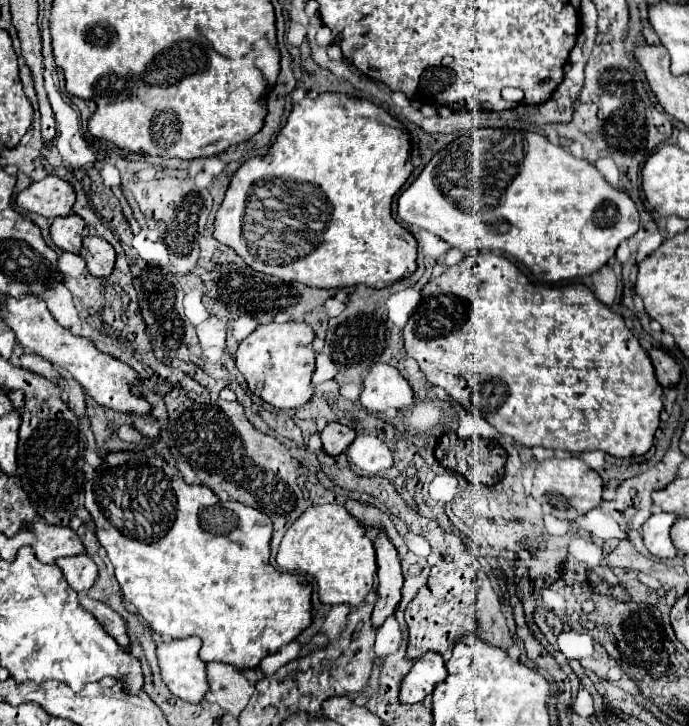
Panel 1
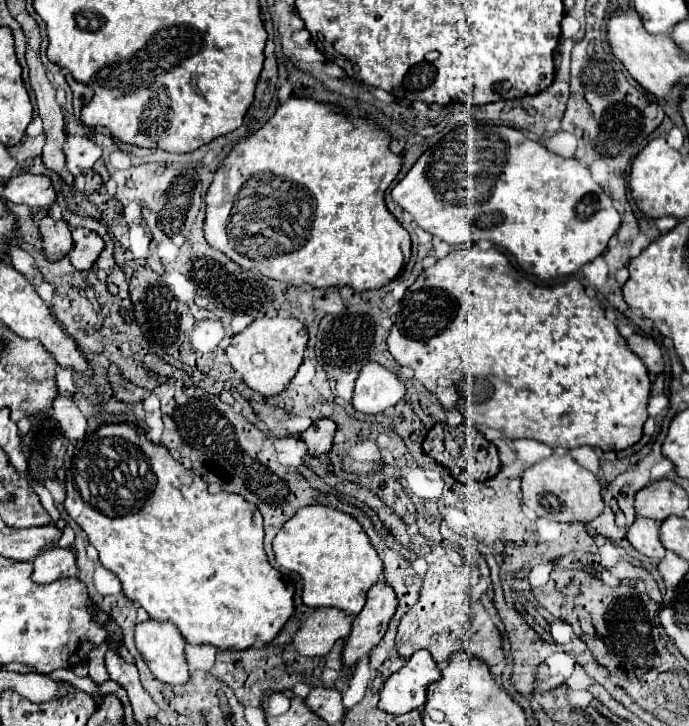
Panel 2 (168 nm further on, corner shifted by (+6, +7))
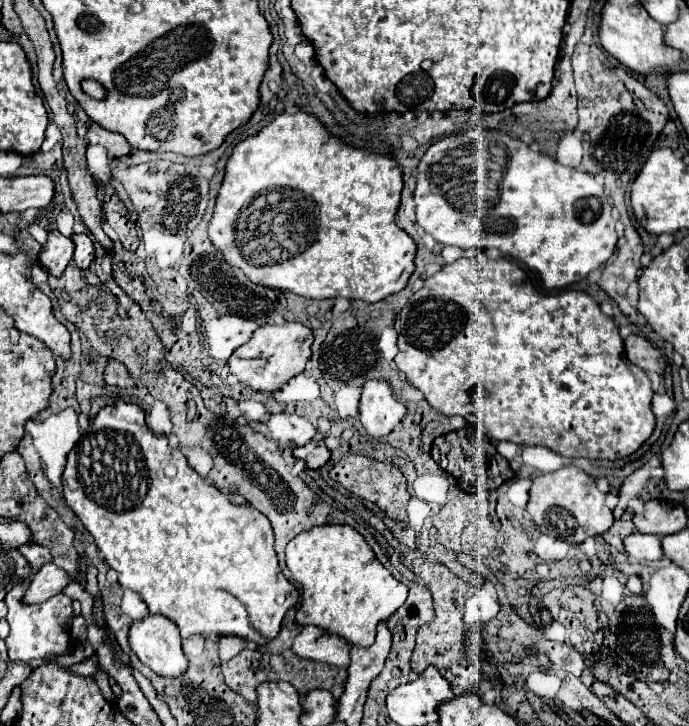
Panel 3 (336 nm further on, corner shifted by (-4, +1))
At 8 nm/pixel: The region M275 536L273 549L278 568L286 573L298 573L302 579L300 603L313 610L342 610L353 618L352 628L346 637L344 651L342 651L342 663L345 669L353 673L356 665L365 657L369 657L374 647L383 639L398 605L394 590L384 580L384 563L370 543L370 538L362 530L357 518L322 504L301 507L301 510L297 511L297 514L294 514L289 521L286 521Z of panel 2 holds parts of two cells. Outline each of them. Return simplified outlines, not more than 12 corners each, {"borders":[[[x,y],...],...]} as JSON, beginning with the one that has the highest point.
{"borders":[[[301,507],[273,539],[301,604],[358,615],[384,563],[357,518]],[[384,579],[367,594],[342,651],[345,669],[372,654],[397,596]]]}

